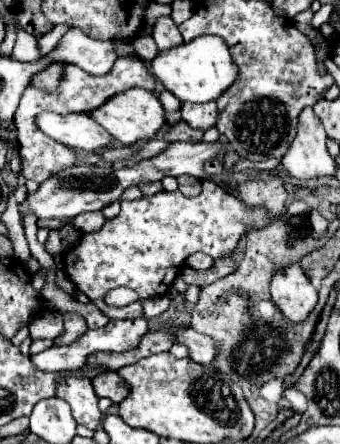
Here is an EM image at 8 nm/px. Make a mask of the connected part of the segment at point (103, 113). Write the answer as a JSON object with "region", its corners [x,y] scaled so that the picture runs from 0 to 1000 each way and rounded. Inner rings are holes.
{"region":[[[424,198],[365,203],[365,212],[341,212],[341,221],[318,221],[318,230],[294,239],[294,248],[271,248],[271,257],[259,261],[282,270],[294,284],[306,284],[306,293],[318,293],[359,324],[394,324],[412,311],[447,311],[488,279],[482,243],[465,216]]]}

